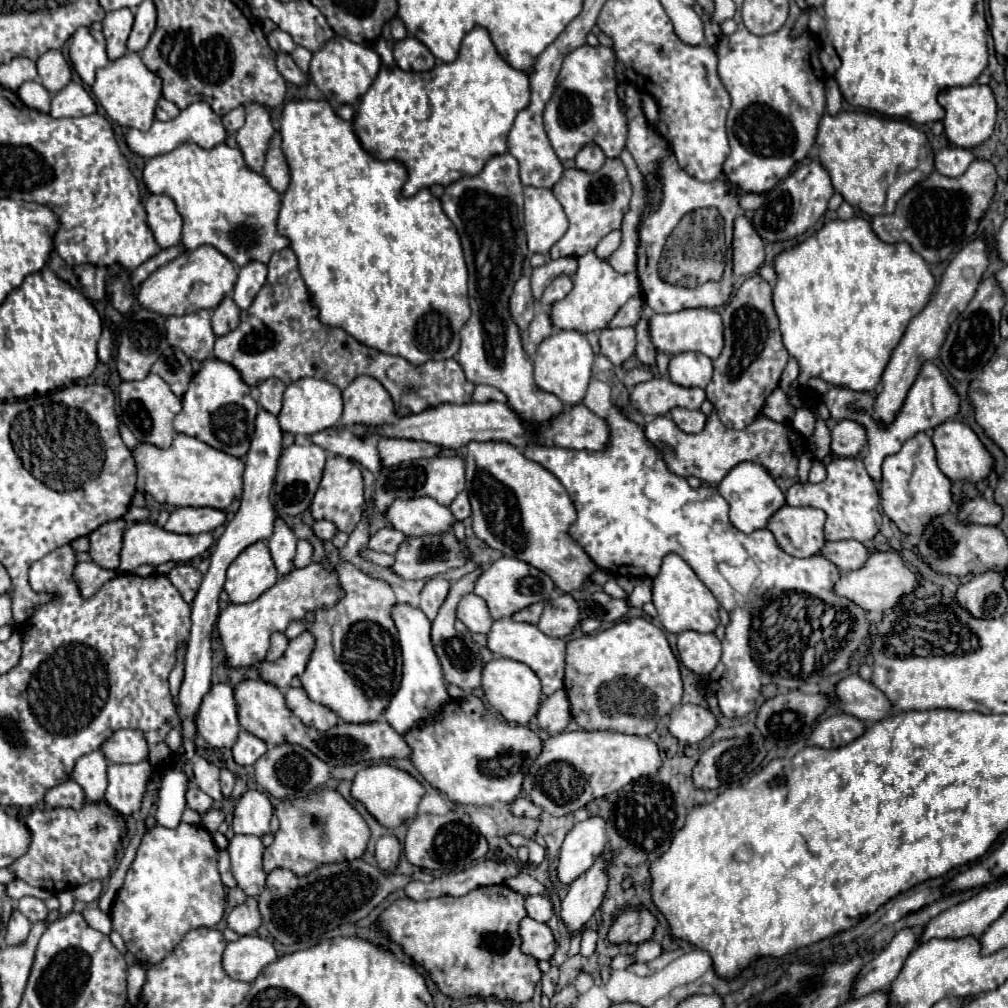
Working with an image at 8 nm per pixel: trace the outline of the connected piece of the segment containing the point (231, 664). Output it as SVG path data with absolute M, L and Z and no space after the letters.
M311 564L301 570L293 570L289 576L281 576L273 588L263 592L255 602L249 604L229 604L225 610L221 610L219 620L217 620L217 632L221 636L221 646L225 650L225 666L235 670L235 668L245 668L245 666L255 666L261 656L267 654L269 650L269 636L273 632L285 632L289 620L303 620L307 610L315 608L329 608L341 598L341 588L337 588L337 580L333 580L333 570L327 570L323 564Z

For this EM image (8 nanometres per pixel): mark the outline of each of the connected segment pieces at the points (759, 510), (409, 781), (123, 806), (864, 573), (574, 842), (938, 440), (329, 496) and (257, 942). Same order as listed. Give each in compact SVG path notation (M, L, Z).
M741 462L737 464L717 486L719 494L725 498L725 502L729 504L729 520L731 524L749 534L753 530L765 528L769 518L773 516L773 512L777 512L783 504L785 504L785 494L779 490L779 486L775 484L775 480L771 478L771 474L755 464L755 462Z
M373 764L359 770L351 786L351 796L359 800L365 806L365 810L371 816L375 816L375 820L385 828L397 828L407 820L415 818L417 804L421 802L423 794L425 794L425 788L413 776L389 764Z
M111 764L109 766L109 786L105 792L105 800L111 808L121 814L137 816L141 810L141 800L145 794L145 786L151 776L151 764Z
M873 552L859 570L841 574L841 578L833 586L833 592L837 596L849 598L857 606L861 606L865 612L877 612L877 610L893 608L899 602L901 594L911 592L915 588L915 584L917 584L917 576L915 576L913 568L909 564L905 564L905 560L899 554Z
M591 816L583 822L577 822L567 834L561 854L559 854L559 880L571 884L593 866L593 860L603 852L607 840L605 820L601 816Z
M943 422L933 430L933 446L937 452L937 466L939 470L949 478L949 480L969 480L969 482L979 482L983 478L987 478L989 470L993 468L993 458L991 454L985 450L985 446L981 444L981 440L977 438L977 434L963 422Z
M341 456L329 458L325 464L325 472L323 472L323 480L317 488L317 494L313 498L311 504L311 516L315 520L333 520L337 524L337 528L341 532L353 532L355 526L361 520L363 514L363 476L357 464L353 464L351 460L345 460Z
M257 934L241 936L237 942L229 942L223 954L223 968L233 980L253 982L257 974L277 960L273 944Z

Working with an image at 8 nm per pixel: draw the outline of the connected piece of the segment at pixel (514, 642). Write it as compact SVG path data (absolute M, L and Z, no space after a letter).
M511 618L495 620L487 634L487 648L499 656L527 664L543 684L543 694L551 696L555 690L563 688L563 670L565 670L565 640L545 636L537 626L513 622Z

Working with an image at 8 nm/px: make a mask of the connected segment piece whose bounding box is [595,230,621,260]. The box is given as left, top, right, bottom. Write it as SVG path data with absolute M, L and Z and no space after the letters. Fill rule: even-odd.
M613 230L609 236L605 236L605 238L601 240L601 244L597 246L595 254L597 254L601 260L607 260L609 254L611 254L613 250L617 250L619 242L621 242L621 230Z

